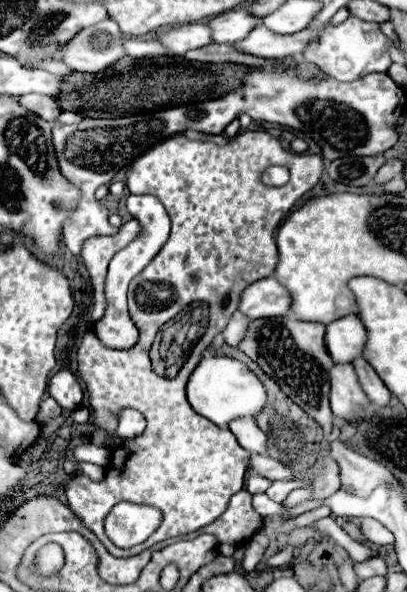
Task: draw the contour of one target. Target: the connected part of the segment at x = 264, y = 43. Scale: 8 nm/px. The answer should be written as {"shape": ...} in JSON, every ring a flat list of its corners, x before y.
{"shape":[[257,24,247,38,243,38,239,44,233,44,239,52,251,54,265,60,281,60,293,54,301,54,307,42,315,38,315,32,301,30,291,36,279,36,271,30,267,30,263,24]]}

